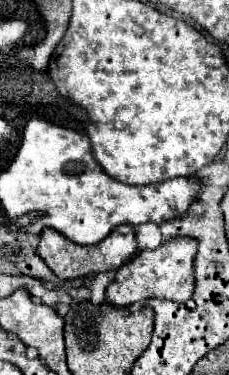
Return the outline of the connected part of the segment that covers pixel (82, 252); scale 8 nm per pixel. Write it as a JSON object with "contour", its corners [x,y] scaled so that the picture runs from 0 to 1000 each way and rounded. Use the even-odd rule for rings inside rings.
{"contour":[[[528,597],[511,603],[459,640],[441,640],[432,651],[406,656],[345,656],[293,635],[275,635],[258,619],[240,619],[231,608],[188,608],[179,629],[170,629],[170,656],[162,656],[162,677],[188,688],[188,699],[266,741],[266,747],[301,747],[301,741],[362,741],[362,736],[397,736],[424,725],[467,725],[467,720],[511,720],[520,709],[537,709],[546,699],[563,699],[590,677],[598,677],[598,645],[581,629],[581,603],[572,597]]]}

